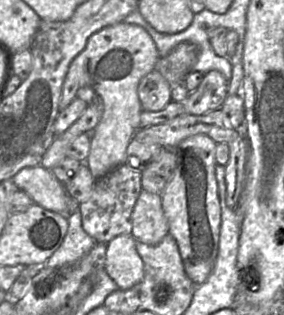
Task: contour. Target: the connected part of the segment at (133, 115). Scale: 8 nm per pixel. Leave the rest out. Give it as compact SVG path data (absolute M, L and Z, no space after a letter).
M123 21L90 36L84 50L71 62L62 87L59 111L77 98L81 87L91 87L103 100L104 111L95 127L95 136L91 138L90 152L85 161L96 180L125 164L127 146L139 129L142 112L138 85L145 75L155 70L159 58L150 34L139 25Z

